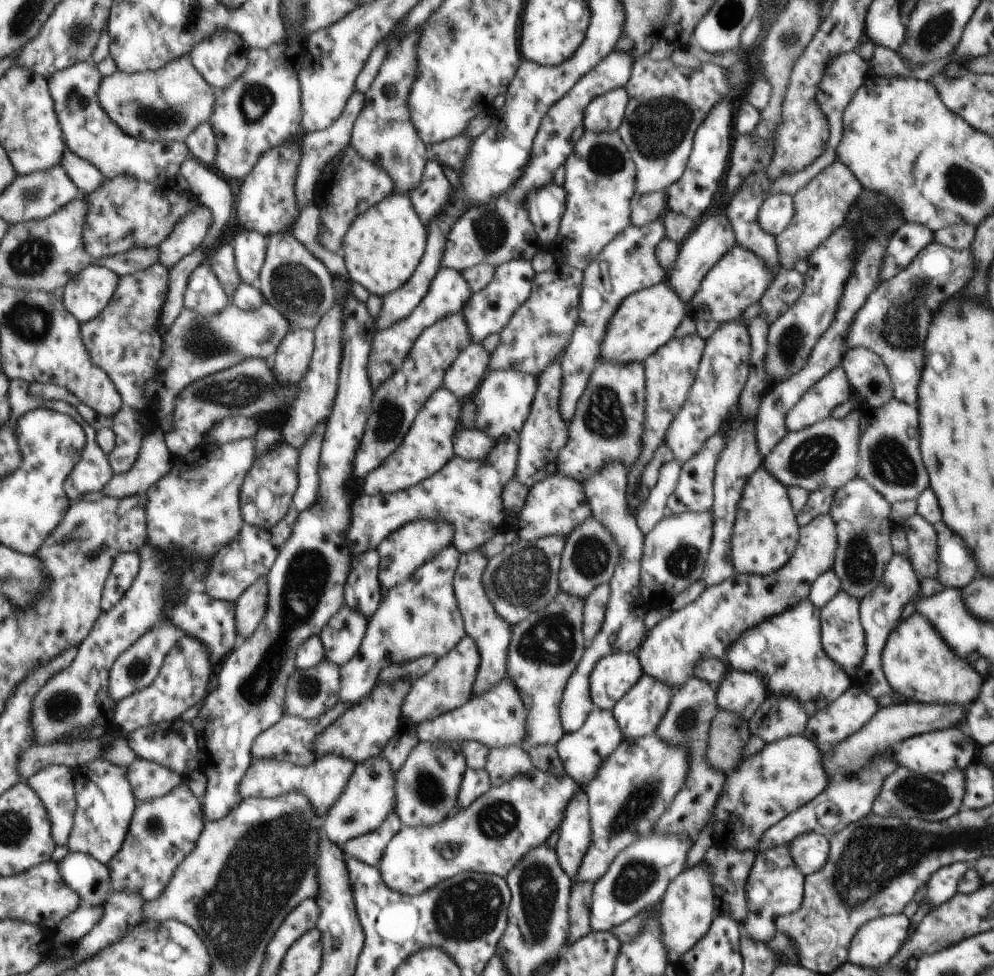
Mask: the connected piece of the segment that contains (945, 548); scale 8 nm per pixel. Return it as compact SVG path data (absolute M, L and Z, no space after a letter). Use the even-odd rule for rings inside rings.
M944 521L934 525L937 534L938 572L936 579L944 588L964 588L978 578L978 564L964 540L952 532Z

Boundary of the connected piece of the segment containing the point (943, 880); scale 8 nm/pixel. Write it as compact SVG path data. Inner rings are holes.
M960 861L938 868L928 879L926 898L923 902L928 902L932 909L948 902L958 893L958 882L968 869L969 864Z

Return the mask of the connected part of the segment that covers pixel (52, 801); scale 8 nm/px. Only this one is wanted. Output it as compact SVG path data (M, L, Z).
M50 765L30 776L26 784L32 786L48 809L57 846L67 846L77 810L77 792L74 792L76 780L72 780L68 766Z

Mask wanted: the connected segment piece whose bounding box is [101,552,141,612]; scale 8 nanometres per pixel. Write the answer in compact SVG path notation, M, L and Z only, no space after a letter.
M121 553L113 565L114 576L110 576L110 584L106 584L106 604L101 604L101 608L106 608L108 612L121 602L136 582L137 575L140 574L140 553Z

